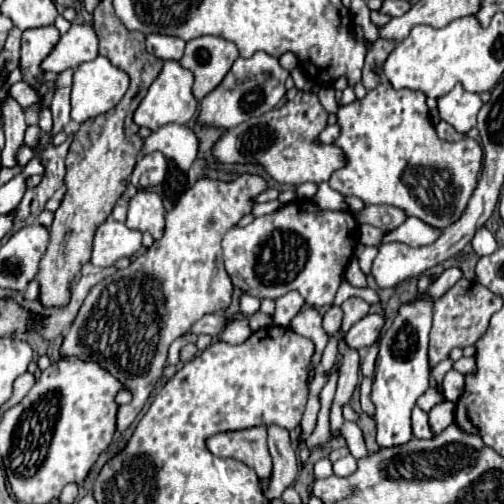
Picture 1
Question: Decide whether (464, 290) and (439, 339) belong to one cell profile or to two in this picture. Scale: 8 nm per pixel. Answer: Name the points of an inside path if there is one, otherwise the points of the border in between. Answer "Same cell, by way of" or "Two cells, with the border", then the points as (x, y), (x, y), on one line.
Same cell, by way of (441, 304)

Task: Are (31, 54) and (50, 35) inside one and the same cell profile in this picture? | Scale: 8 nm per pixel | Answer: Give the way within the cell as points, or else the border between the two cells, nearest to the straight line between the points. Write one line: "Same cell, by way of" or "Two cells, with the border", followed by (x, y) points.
Same cell, by way of (40, 45)

